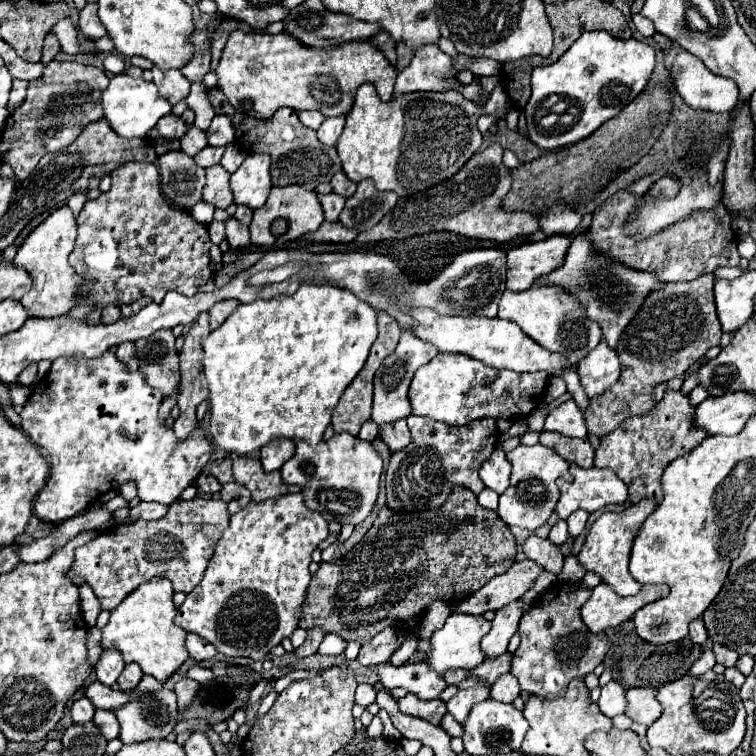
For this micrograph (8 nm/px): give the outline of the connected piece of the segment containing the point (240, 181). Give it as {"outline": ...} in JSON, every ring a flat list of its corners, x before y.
{"outline":[[249,154,241,168,231,174,231,192,235,204,257,210,265,204,271,190,271,160,263,154]]}

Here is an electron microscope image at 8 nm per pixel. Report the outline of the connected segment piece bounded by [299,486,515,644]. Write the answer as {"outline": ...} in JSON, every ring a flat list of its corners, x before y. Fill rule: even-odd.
{"outline":[[451,488,451,496,439,506,423,512,393,512,383,506,357,546,353,546,343,558,333,562,321,562,317,574,313,574,307,600,303,604,301,628,321,628,325,634,335,632,345,636,345,640,355,640,359,644,369,642,375,634,385,628,403,630,413,618,419,618,435,600,455,604,473,592,477,592,493,576,507,572,515,564,515,538,497,512,481,508,477,496,463,488]]}

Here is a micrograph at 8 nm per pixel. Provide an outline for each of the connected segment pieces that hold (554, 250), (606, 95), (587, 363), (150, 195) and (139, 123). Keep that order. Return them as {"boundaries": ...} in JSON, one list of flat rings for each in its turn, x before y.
{"boundaries":[[[557,234,543,242,511,248,507,252,507,288,513,292,523,292,541,276,563,266,569,244,569,236]],[[601,30,583,32,555,64,539,66,533,70,533,96,525,106,531,142,543,150,557,150,591,136,603,122,617,116,629,102,633,102,639,96,639,92,649,82,653,66,655,52,645,42,639,42,635,38,621,40]],[[601,340,599,346,593,348,577,364,577,374,589,398,603,394,609,386,613,386,619,378,619,372,621,372,621,366,619,366,617,354,613,348,607,346,605,340]],[[127,162,111,172,113,186,109,192,101,194,97,200,87,200,81,214,77,216,77,244,73,254,69,256,71,266,85,278,85,286,93,280,93,292,89,294,87,304,83,304,83,296,77,298,75,308,67,314,73,318,85,320,85,316,93,308,105,308,109,304,123,306,131,304,143,296,153,298,153,302,161,302,167,292,177,290,179,294,193,296,197,288,207,284,213,276,211,270,211,240,205,224,199,224,187,210,173,208,163,192,161,178,155,164,147,162]],[[125,72,111,78,109,86,101,94,101,104,103,104,105,120,123,138,147,136,147,132,159,122,159,118,163,118,165,114,171,112,171,104,159,96,153,82,147,82,143,78,133,78]]]}

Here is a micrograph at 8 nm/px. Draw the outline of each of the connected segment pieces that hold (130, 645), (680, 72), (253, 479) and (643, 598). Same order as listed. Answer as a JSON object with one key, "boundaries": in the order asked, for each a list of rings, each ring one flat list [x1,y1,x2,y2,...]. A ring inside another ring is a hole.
{"boundaries":[[[153,578,147,584,141,584,135,592,131,592,113,612,103,628,103,648,113,648,123,654,125,664,137,662,141,670,159,682,165,682,171,674,175,674,181,664,189,658,185,648,187,632,175,626,177,608,173,604,173,588,167,578]],[[689,52,677,54,671,68,671,80,675,90,691,108,731,112,737,104,737,84,723,76,715,76,699,58]],[[237,456,233,460,233,476,235,482,245,486,251,492,255,502,263,502,267,498,277,498,291,492,301,492,299,486,287,486,281,480,281,472,265,472,257,458]],[[601,582,581,608,581,618,585,626,597,634,601,630,619,626,645,604,661,600,665,596,669,596,669,588,665,584,643,584,639,594,623,598,609,584]]]}

